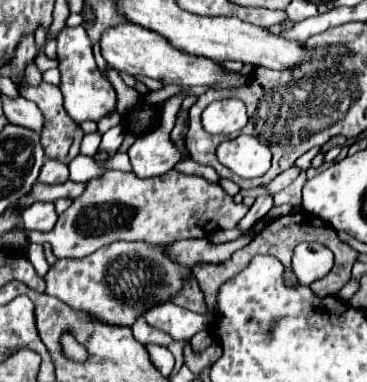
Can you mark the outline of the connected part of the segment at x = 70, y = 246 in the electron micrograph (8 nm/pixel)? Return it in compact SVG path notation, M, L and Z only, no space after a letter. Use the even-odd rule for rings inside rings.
M107 170L103 176L87 182L85 192L73 200L73 204L59 216L55 228L51 232L35 232L25 230L27 242L49 242L57 258L83 258L117 240L145 240L151 244L169 244L183 238L205 238L215 230L237 228L241 218L247 214L245 204L235 204L229 194L215 182L209 182L199 176L187 176L177 170L169 170L163 176L155 178L139 178L131 172Z

